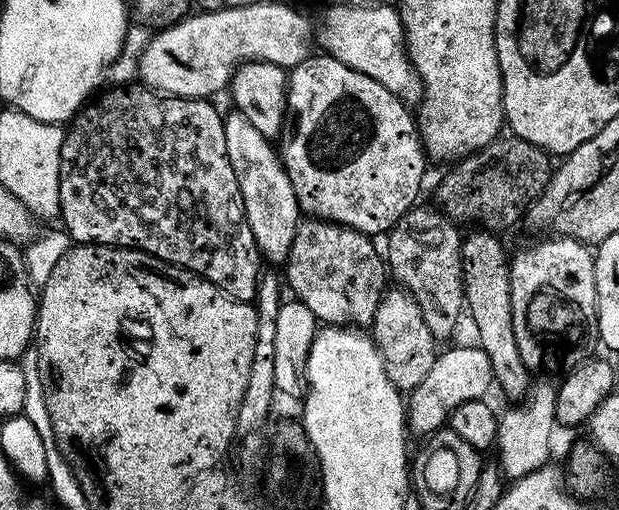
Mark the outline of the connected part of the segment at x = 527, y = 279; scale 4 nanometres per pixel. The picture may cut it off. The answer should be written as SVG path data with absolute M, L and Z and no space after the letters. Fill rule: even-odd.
M557 235L550 239L552 240L540 240L537 244L522 249L516 257L513 255L510 260L509 282L512 291L510 302L513 304L514 339L517 342L518 350L522 350L521 358L529 370L534 367L534 360L538 358L538 350L534 348L532 342L528 342L528 332L526 332L526 326L522 326L522 322L524 322L524 304L530 298L530 294L534 292L534 286L544 284L544 282L560 284L560 280L564 280L568 276L568 284L572 284L572 286L574 286L574 280L578 280L574 290L580 290L578 296L584 300L585 308L590 308L590 302L596 302L596 257L593 249L584 242L575 240L574 237ZM564 270L568 270L568 274L564 274Z

